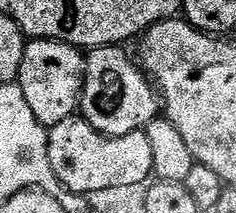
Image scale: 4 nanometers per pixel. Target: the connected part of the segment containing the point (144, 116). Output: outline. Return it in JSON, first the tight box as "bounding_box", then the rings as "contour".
{"bounding_box":[79,45,161,137],"contour":[[[122,45],[96,46],[86,55],[83,72],[83,94],[79,97],[81,117],[99,133],[107,137],[127,136],[144,129],[154,118],[160,117],[161,98],[150,78],[141,69],[138,61],[126,54]]]}

